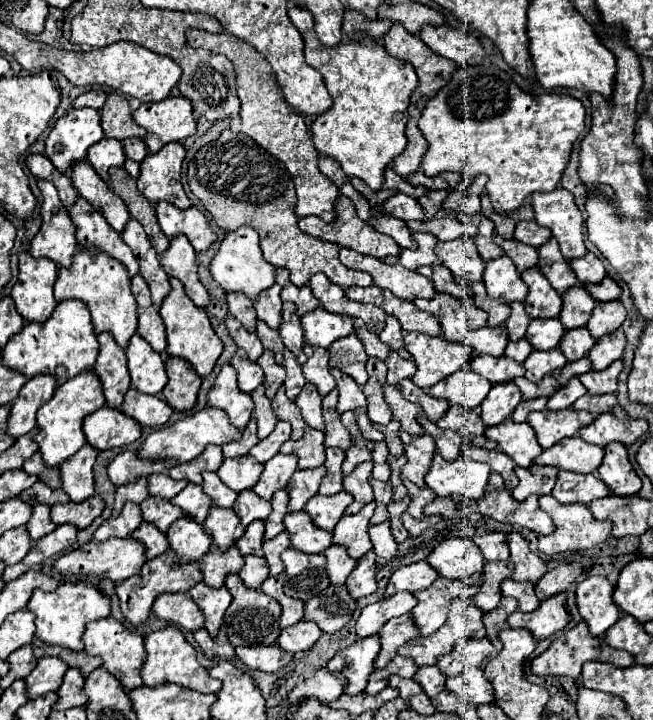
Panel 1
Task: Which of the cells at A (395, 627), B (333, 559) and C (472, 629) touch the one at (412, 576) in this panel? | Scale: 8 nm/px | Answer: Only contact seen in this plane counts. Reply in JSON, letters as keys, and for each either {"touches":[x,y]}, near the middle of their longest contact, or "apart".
{"A":"apart","B":"apart","C":"apart"}

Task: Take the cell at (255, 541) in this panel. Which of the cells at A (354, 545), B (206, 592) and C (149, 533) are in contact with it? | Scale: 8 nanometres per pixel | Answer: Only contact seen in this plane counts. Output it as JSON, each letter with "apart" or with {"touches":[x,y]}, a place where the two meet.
{"A":"apart","B":"apart","C":"apart"}

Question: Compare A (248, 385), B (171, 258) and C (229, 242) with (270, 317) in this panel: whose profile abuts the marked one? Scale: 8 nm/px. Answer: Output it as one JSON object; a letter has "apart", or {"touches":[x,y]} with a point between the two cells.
{"A":"apart","B":"apart","C":{"touches":[263,291]}}

